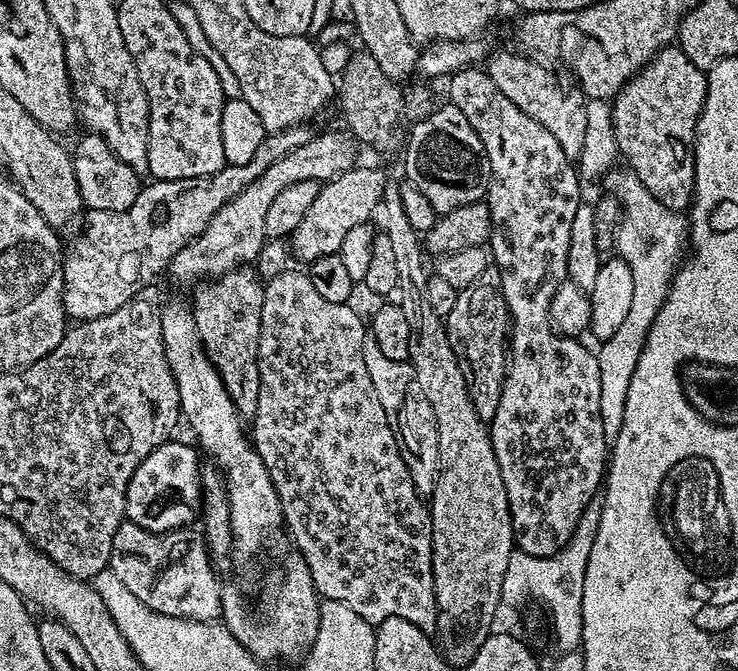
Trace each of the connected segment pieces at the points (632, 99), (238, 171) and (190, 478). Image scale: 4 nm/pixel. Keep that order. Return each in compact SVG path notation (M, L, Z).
M669 46L660 49L611 101L619 159L642 178L642 186L662 206L675 212L683 213L692 202L696 123L707 93L705 69L694 66L679 46Z
M299 126L267 133L254 158L243 166L225 164L222 170L202 178L145 183L138 198L134 198L134 206L126 212L89 211L80 237L72 244L72 253L69 251L64 257L65 317L76 322L102 318L135 300L163 268L165 271L171 265L178 250L206 230L210 218L214 218L230 198L254 182L266 166L278 162L282 154L310 139L306 128Z
M176 438L169 439L167 444L155 448L138 470L134 470L134 478L130 478L126 490L124 511L131 523L151 532L174 532L187 529L195 516L197 519L202 508L202 463L197 449L193 448L179 444Z

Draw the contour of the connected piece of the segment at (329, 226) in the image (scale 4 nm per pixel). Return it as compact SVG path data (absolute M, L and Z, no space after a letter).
M357 166L327 181L321 187L318 198L314 198L310 210L306 210L306 218L298 222L290 237L290 252L303 262L311 262L323 256L334 256L339 253L342 242L346 242L346 234L354 230L354 226L365 223L372 211L381 207L384 198L386 177L376 168Z

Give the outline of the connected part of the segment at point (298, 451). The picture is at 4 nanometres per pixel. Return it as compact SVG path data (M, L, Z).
M292 271L280 272L264 284L262 330L258 338L260 389L256 413L250 417L250 439L255 444L262 462L266 462L266 470L270 470L270 478L278 490L284 514L284 528L296 543L295 551L304 559L306 566L310 566L310 578L314 578L314 586L321 597L350 606L354 614L358 614L367 624L373 626L381 624L386 618L397 616L406 618L406 622L414 622L414 626L418 626L423 632L431 633L436 627L436 595L432 573L432 513L425 497L421 496L414 486L410 470L406 470L406 462L402 462L396 431L386 418L386 410L378 398L378 390L374 390L374 382L370 382L370 370L366 370L364 361L365 321L364 324L360 321L360 316L352 309L351 303L339 304L321 298L318 290L314 290L307 271Z

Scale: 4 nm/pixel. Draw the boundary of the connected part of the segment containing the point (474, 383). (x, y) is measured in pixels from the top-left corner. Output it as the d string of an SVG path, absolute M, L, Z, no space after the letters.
M489 266L470 282L470 286L456 293L454 310L446 318L450 346L458 366L466 378L466 386L480 417L492 421L502 398L504 372L508 368L508 337L510 321L508 307L500 289L500 274L495 267Z

